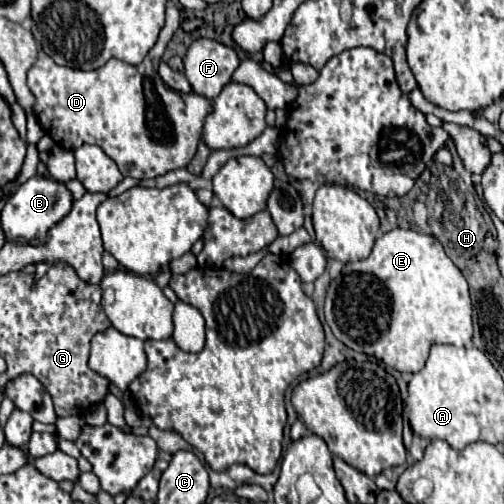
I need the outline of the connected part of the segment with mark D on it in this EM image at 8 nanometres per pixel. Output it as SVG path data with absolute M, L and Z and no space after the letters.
M175 3L167 5L165 27L159 33L155 47L139 65L111 59L95 71L79 71L59 67L43 49L39 49L39 57L29 69L27 85L35 97L33 111L43 131L59 147L69 151L75 151L85 143L101 147L119 165L119 171L125 177L155 179L187 167L197 151L211 103L197 93L181 95L169 89L157 73L165 45L179 27L179 13Z

